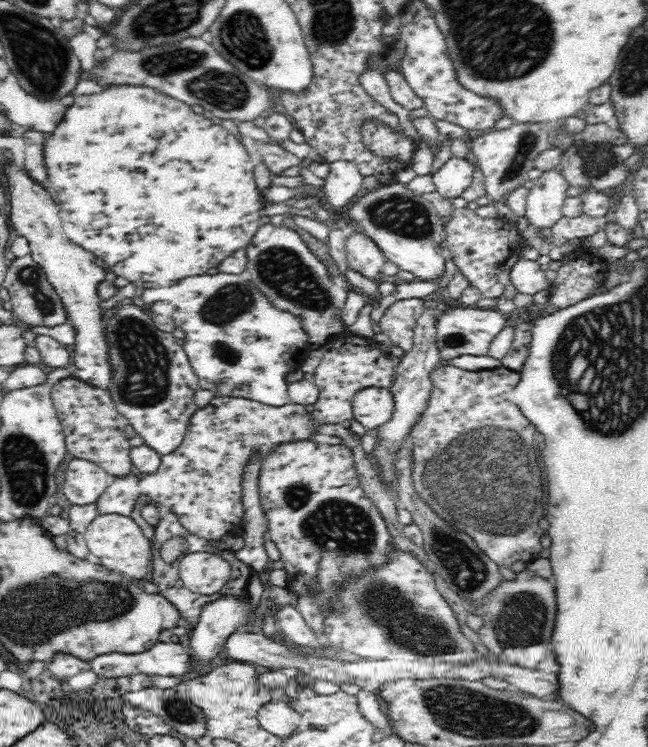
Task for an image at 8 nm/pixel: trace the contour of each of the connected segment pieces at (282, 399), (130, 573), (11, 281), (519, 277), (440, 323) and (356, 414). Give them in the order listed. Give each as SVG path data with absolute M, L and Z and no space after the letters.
M246 273L202 274L177 281L174 286L148 288L141 295L143 302L150 304L156 315L173 317L177 327L186 333L181 343L199 378L201 389L208 389L216 396L240 396L270 406L290 403L285 376L313 350L307 342L300 319L274 308L268 299L247 279Z
M100 513L84 532L90 558L98 564L116 571L126 578L144 578L153 559L150 538L144 535L140 526L131 517L121 514Z
M16 236L10 244L14 263L5 274L3 287L8 289L10 302L15 312L17 323L26 326L42 326L42 328L56 328L69 322L69 315L62 303L62 297L49 282L47 274L41 269L31 256L29 242L23 236Z
M520 259L514 262L514 266L510 270L510 282L518 293L532 296L541 290L552 288L552 285L546 281L545 274L540 269L540 264L536 261Z
M449 305L440 306L440 311L440 316L436 318L436 345L442 363L462 354L487 354L492 339L506 327L506 317L490 308Z
M362 388L353 399L353 418L364 428L379 428L394 414L395 399L389 388Z

